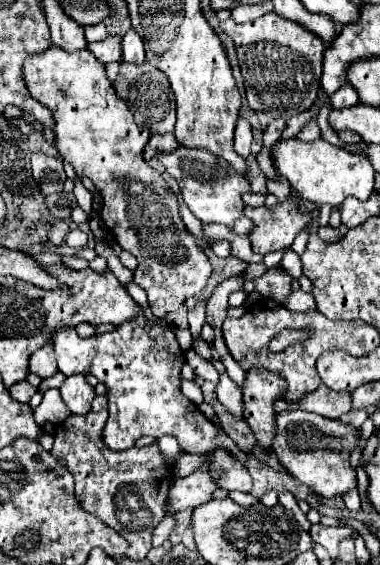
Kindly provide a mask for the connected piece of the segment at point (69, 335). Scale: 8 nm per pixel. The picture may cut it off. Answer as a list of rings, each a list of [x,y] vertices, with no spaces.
[[[140,306],[140,312],[130,318],[128,322],[116,326],[116,330],[90,336],[90,338],[78,338],[74,330],[62,330],[54,334],[54,352],[58,370],[66,376],[74,374],[92,374],[106,386],[106,398],[110,406],[110,418],[104,426],[102,440],[104,444],[114,450],[122,452],[134,446],[134,442],[142,436],[174,436],[186,454],[198,454],[204,458],[202,466],[182,478],[174,480],[168,492],[168,500],[172,508],[178,510],[192,510],[204,502],[212,500],[214,490],[218,488],[214,478],[208,474],[210,458],[208,452],[214,452],[218,448],[228,450],[242,466],[246,466],[246,452],[242,452],[226,432],[218,430],[196,404],[192,404],[180,390],[182,382],[182,366],[186,362],[184,352],[180,350],[176,336],[172,330],[164,330],[154,320],[146,318],[144,308]]]

